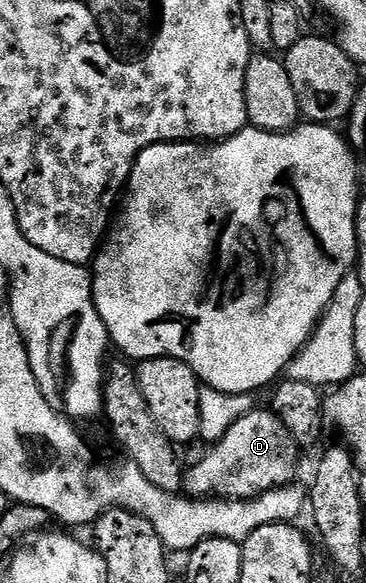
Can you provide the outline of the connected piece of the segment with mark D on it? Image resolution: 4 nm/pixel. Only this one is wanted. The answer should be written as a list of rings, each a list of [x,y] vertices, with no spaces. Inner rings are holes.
[[[254,409],[239,417],[227,429],[225,435],[208,449],[210,451],[190,471],[188,468],[183,475],[184,490],[198,500],[212,500],[214,497],[218,500],[251,500],[258,495],[275,490],[277,487],[283,487],[294,482],[293,470],[297,467],[299,447],[298,444],[293,442],[293,439],[287,433],[287,429],[279,421],[279,417],[273,414],[272,410],[260,411],[260,409]]]

